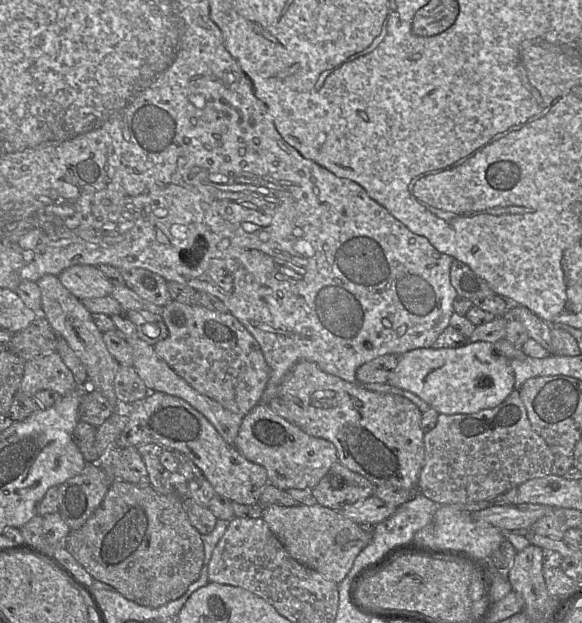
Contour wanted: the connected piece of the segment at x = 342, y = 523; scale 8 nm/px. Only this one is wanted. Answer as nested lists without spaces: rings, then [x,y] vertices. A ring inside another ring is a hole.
[[[320,504],[263,506],[262,519],[285,550],[300,564],[313,569],[326,579],[339,584],[350,572],[358,554],[370,543],[372,532],[362,530],[340,511]]]

